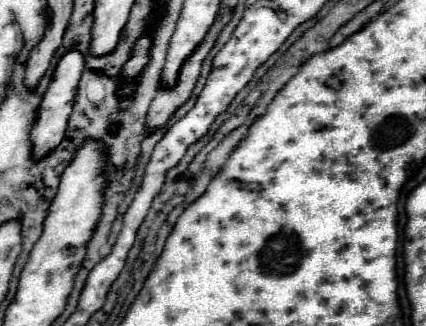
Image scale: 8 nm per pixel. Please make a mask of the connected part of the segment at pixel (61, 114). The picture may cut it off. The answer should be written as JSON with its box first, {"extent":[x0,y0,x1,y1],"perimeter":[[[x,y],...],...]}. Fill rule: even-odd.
{"extent":[31,50,85,158],"perimeter":[[[69,50],[61,56],[61,60],[57,62],[57,68],[53,72],[53,80],[43,96],[43,102],[37,110],[37,118],[35,118],[35,126],[31,130],[31,142],[33,142],[33,154],[35,158],[43,158],[47,152],[51,152],[53,148],[57,148],[57,144],[63,140],[65,136],[65,128],[67,128],[67,120],[75,102],[75,92],[77,92],[77,84],[81,78],[81,72],[85,68],[85,60],[81,56],[81,52],[77,50]]]}

